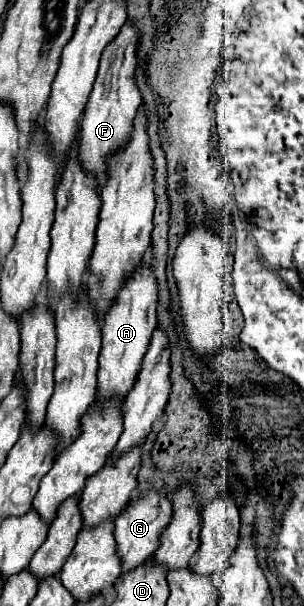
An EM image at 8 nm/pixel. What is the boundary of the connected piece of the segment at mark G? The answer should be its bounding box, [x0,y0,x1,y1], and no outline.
[115,490,173,572]

